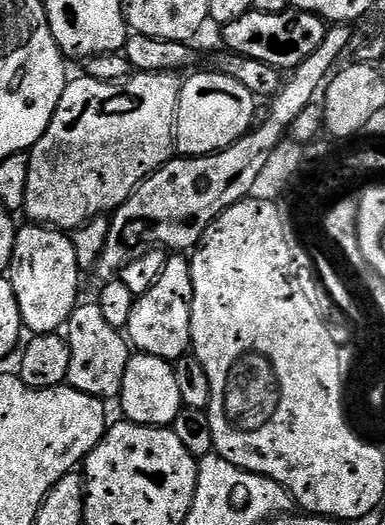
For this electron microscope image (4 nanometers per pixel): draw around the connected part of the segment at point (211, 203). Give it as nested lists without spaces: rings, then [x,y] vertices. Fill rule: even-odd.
[[[334,24],[327,29],[324,44],[320,44],[320,48],[316,48],[316,52],[312,52],[312,56],[308,56],[308,60],[304,60],[299,66],[294,67],[292,73],[285,79],[281,90],[273,95],[272,101],[269,103],[270,118],[263,127],[246,134],[238,142],[233,142],[227,150],[220,150],[216,154],[171,158],[155,174],[150,175],[123,206],[113,211],[110,218],[108,244],[104,244],[104,252],[96,267],[99,279],[113,279],[128,263],[136,260],[141,254],[145,254],[148,247],[161,248],[167,252],[193,251],[206,235],[207,228],[232,204],[242,201],[249,195],[256,176],[269,165],[275,146],[280,140],[287,137],[292,120],[296,120],[296,116],[300,116],[300,112],[304,112],[304,108],[308,108],[308,104],[319,97],[324,83],[331,77],[335,67],[343,61],[343,59],[341,60],[342,53],[347,53],[350,50],[353,31],[354,26],[350,24]]]

